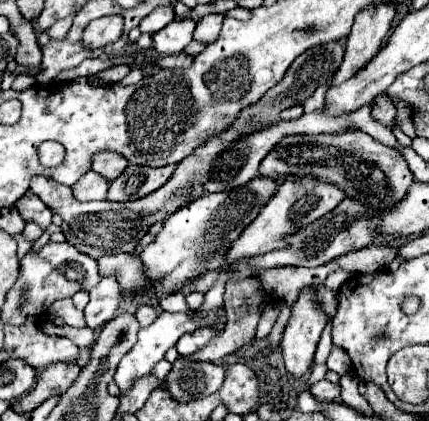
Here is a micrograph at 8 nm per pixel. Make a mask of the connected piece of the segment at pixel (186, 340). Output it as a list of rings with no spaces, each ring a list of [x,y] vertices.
[[[203,327],[203,329],[197,329],[197,331],[193,331],[193,333],[187,333],[187,335],[183,335],[179,341],[177,341],[177,351],[179,351],[179,355],[191,355],[191,353],[195,353],[195,351],[199,351],[203,345],[207,345],[215,335],[219,335],[221,331],[219,329],[215,329],[215,327]]]

